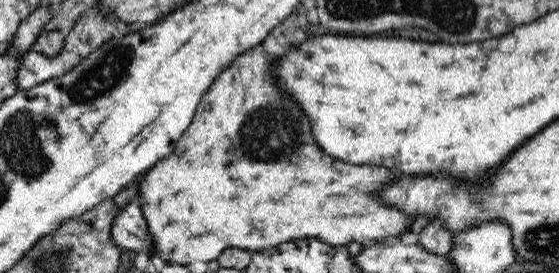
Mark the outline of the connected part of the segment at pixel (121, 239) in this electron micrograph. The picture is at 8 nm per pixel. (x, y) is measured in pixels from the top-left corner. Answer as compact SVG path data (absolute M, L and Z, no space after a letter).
M131 202L121 209L116 225L113 225L113 241L124 250L153 255L153 240L142 208L136 203Z

